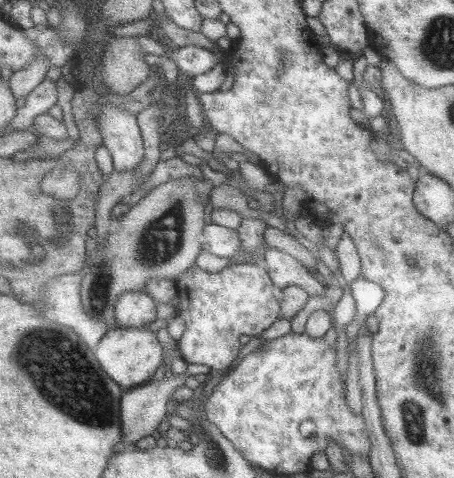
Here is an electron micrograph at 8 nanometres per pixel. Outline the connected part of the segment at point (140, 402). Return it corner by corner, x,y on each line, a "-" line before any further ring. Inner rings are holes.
186,373
173,378
146,383
138,387
134,387
128,392
124,392
121,396
121,441
113,448
113,452
121,453
127,450
130,444
137,443
141,438
151,435
154,430
158,429
160,422
168,418
167,404
172,393
180,386
185,386
185,380
190,377

